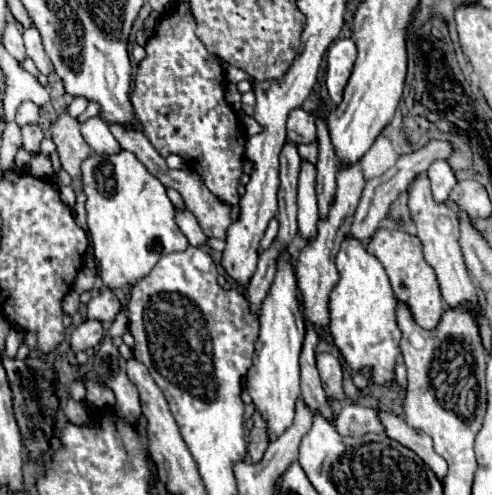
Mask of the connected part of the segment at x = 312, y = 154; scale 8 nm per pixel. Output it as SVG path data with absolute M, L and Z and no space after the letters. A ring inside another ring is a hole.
M310 143L310 145L296 145L296 149L300 151L300 157L302 157L302 161L304 161L304 159L308 159L312 165L317 162L317 143Z

